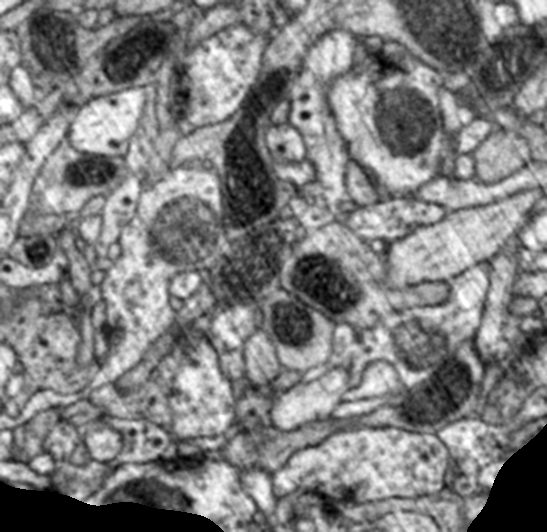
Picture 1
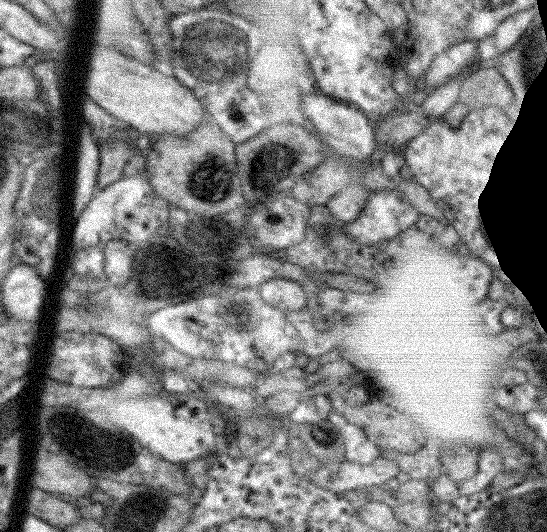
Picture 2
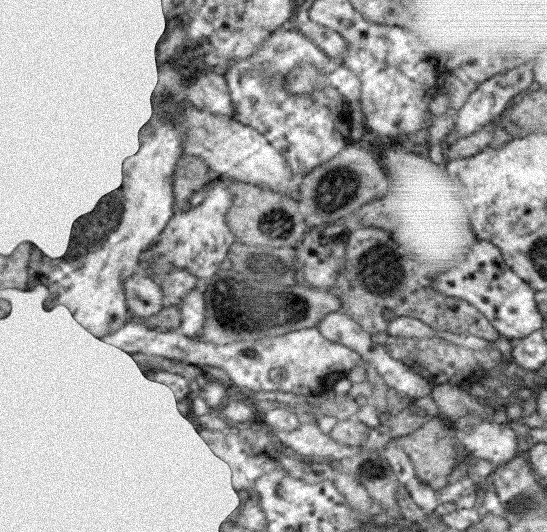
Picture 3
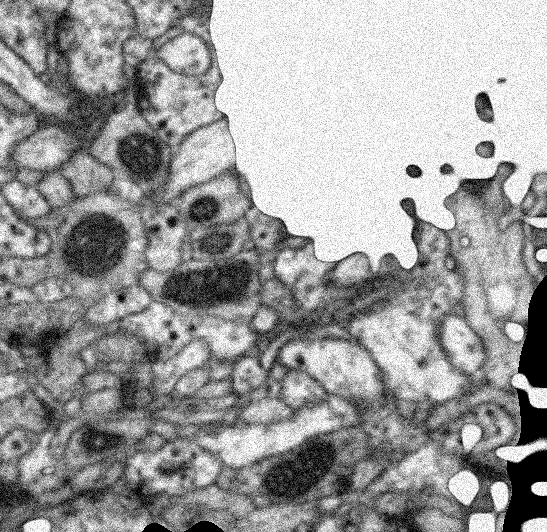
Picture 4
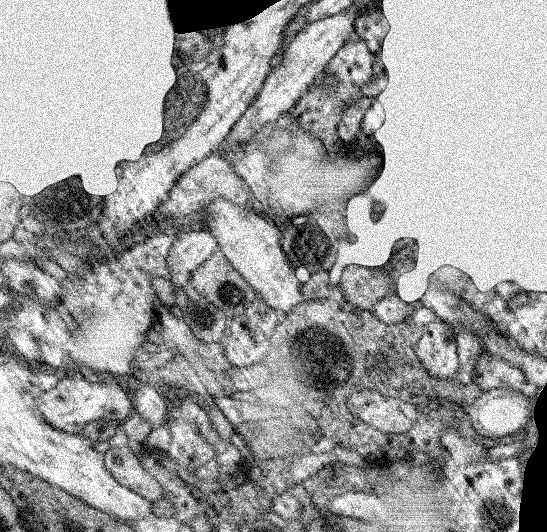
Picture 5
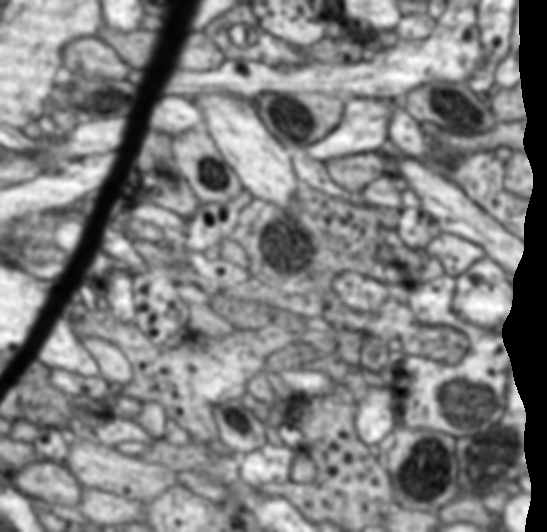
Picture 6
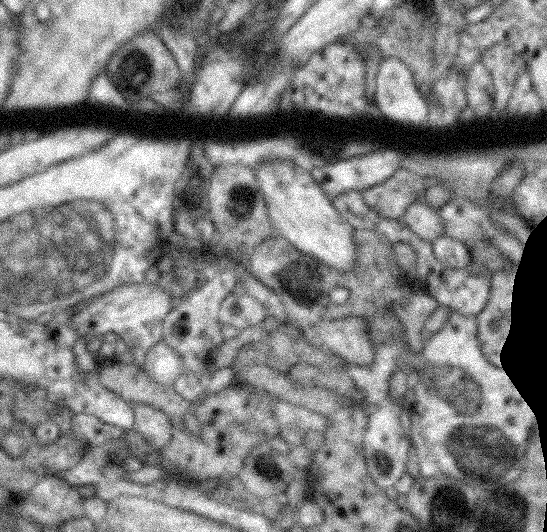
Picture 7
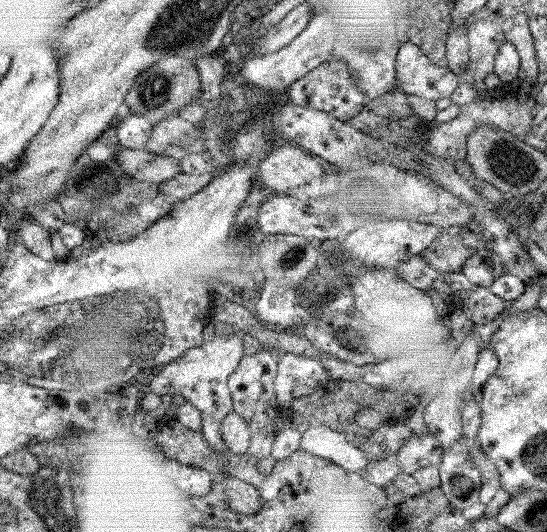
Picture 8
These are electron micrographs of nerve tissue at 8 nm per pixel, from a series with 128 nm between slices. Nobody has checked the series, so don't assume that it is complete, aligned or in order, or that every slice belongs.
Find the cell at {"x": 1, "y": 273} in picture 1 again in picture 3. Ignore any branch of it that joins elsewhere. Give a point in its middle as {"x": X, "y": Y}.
{"x": 426, "y": 497}

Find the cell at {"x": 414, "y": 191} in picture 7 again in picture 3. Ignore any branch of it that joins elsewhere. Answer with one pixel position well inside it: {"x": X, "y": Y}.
{"x": 386, "y": 215}

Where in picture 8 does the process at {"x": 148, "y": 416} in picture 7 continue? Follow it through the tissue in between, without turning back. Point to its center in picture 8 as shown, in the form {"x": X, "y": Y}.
{"x": 243, "y": 497}

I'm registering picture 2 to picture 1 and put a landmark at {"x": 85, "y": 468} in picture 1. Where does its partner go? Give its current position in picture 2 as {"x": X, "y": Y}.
{"x": 503, "y": 288}

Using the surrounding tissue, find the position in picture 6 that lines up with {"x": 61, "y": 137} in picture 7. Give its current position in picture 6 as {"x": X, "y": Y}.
{"x": 79, "y": 133}

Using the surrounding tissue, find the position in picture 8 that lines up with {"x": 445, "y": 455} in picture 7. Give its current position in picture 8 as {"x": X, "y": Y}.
{"x": 523, "y": 469}

